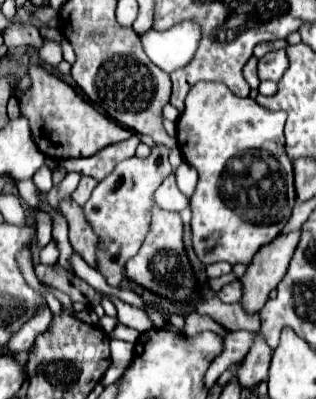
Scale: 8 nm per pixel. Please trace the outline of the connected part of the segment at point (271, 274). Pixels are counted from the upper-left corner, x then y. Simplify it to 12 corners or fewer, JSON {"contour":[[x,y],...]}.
{"contour":[[300,231],[256,253],[240,279],[246,313],[258,313],[284,277]]}

